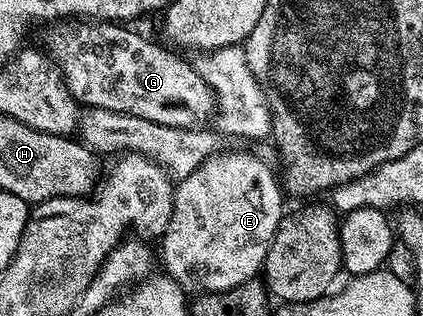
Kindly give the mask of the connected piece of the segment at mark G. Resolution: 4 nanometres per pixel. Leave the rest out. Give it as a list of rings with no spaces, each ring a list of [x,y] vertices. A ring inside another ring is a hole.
[[[62,20],[56,24],[50,25],[49,30],[45,34],[45,46],[43,45],[44,53],[48,54],[50,60],[56,64],[61,75],[65,77],[67,88],[73,93],[73,97],[77,99],[78,103],[85,108],[103,108],[111,112],[123,112],[131,116],[139,116],[143,120],[151,120],[155,124],[167,124],[171,128],[183,128],[184,130],[191,130],[194,128],[201,128],[206,125],[205,121],[212,119],[215,114],[215,99],[213,96],[213,89],[203,80],[203,76],[199,76],[196,69],[192,65],[189,66],[183,59],[169,51],[164,50],[157,42],[152,42],[149,38],[144,38],[137,30],[129,30],[128,25],[120,22],[103,22],[100,20]]]

